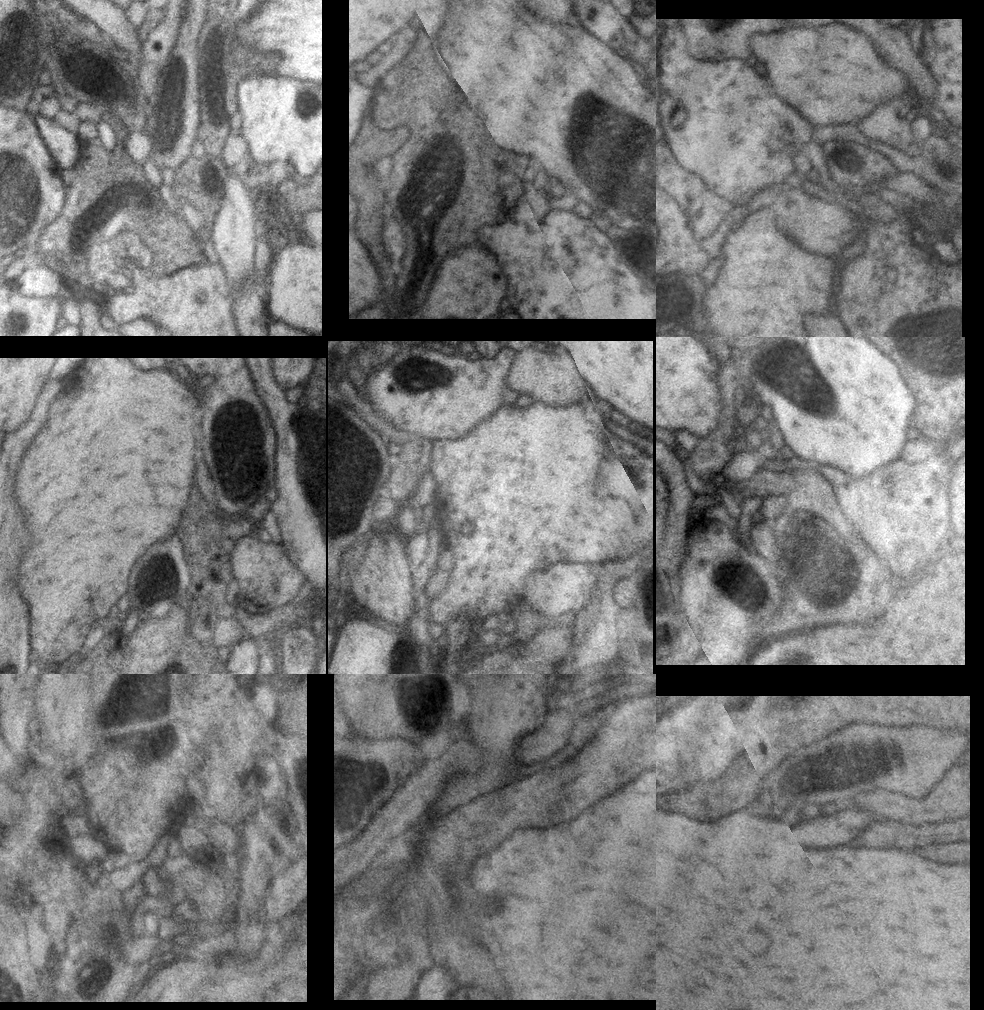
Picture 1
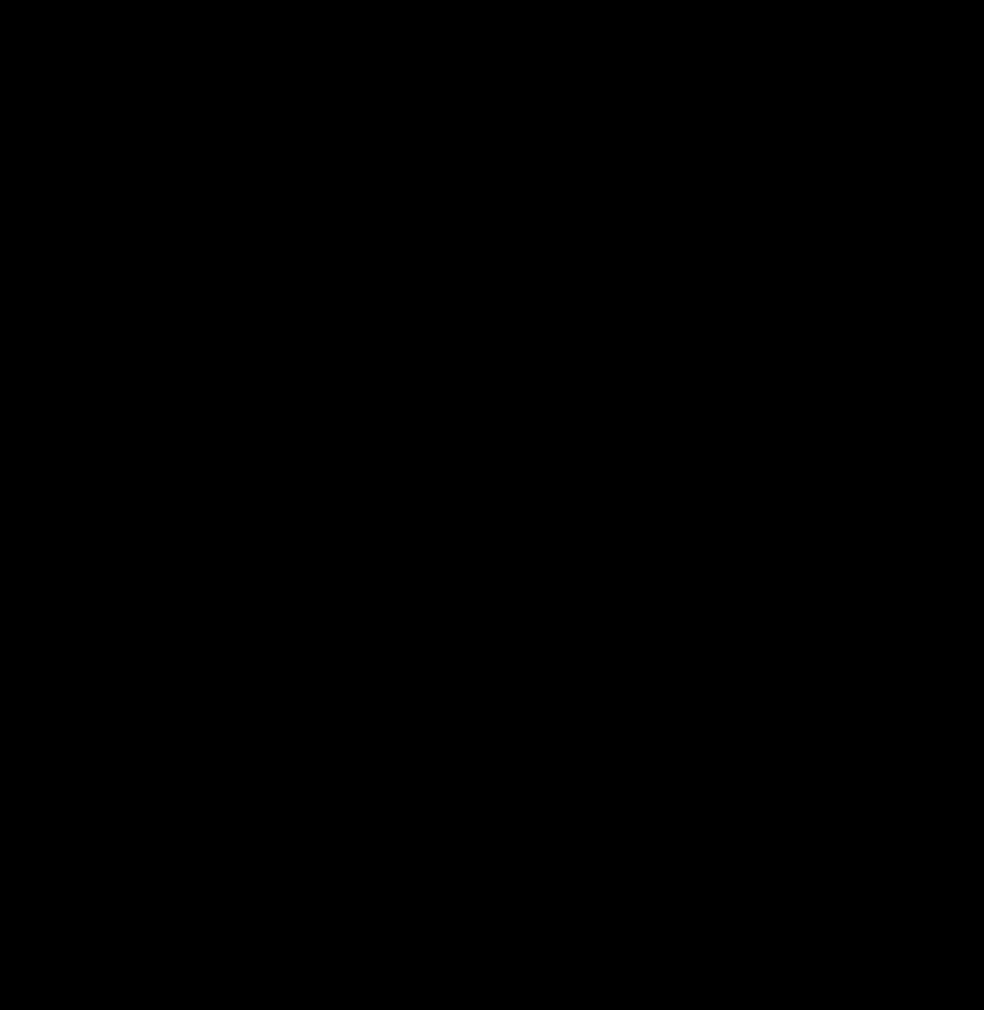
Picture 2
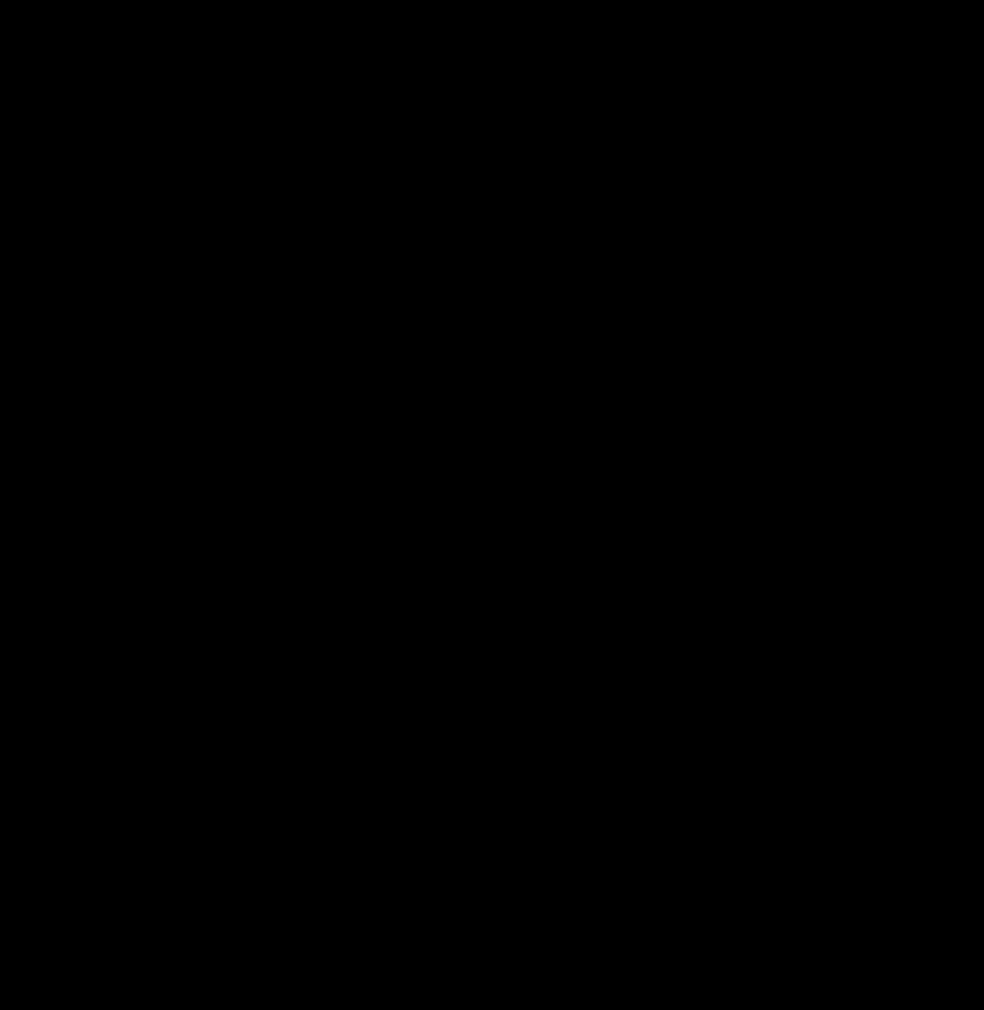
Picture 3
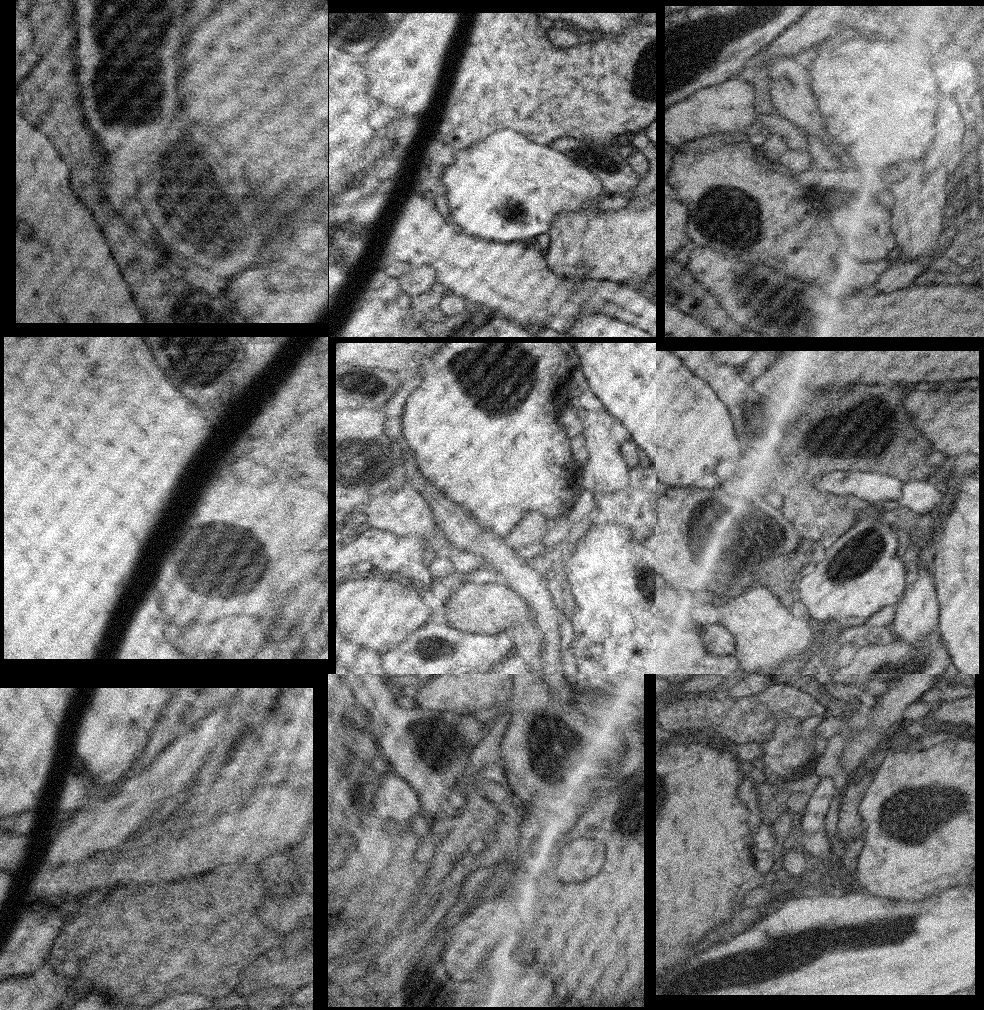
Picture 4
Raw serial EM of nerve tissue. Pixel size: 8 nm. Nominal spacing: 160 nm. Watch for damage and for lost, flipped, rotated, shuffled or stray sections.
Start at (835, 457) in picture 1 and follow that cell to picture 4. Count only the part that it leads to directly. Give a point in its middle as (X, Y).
(509, 188)

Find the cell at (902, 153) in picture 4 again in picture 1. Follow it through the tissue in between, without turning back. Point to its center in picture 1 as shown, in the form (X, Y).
(833, 73)

